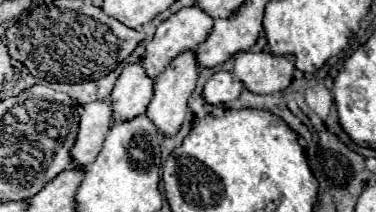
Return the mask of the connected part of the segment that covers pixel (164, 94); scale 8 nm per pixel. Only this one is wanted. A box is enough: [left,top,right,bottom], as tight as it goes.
[146,52,198,138]

